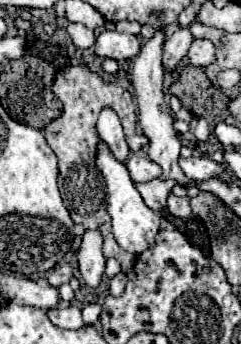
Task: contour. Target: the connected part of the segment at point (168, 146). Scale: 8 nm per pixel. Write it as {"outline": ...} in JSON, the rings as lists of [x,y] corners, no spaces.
{"outline":[[[157,29],[155,35],[141,47],[139,55],[133,61],[133,71],[131,71],[131,83],[135,87],[135,95],[137,95],[137,105],[139,105],[139,125],[143,129],[143,133],[149,137],[149,157],[153,163],[161,165],[161,177],[159,179],[171,179],[177,185],[187,187],[193,179],[189,179],[181,167],[179,167],[179,149],[181,143],[177,139],[177,133],[173,129],[173,115],[171,109],[167,107],[165,99],[163,99],[163,75],[165,75],[165,67],[161,63],[163,57],[163,43],[165,43],[165,29]]]}

